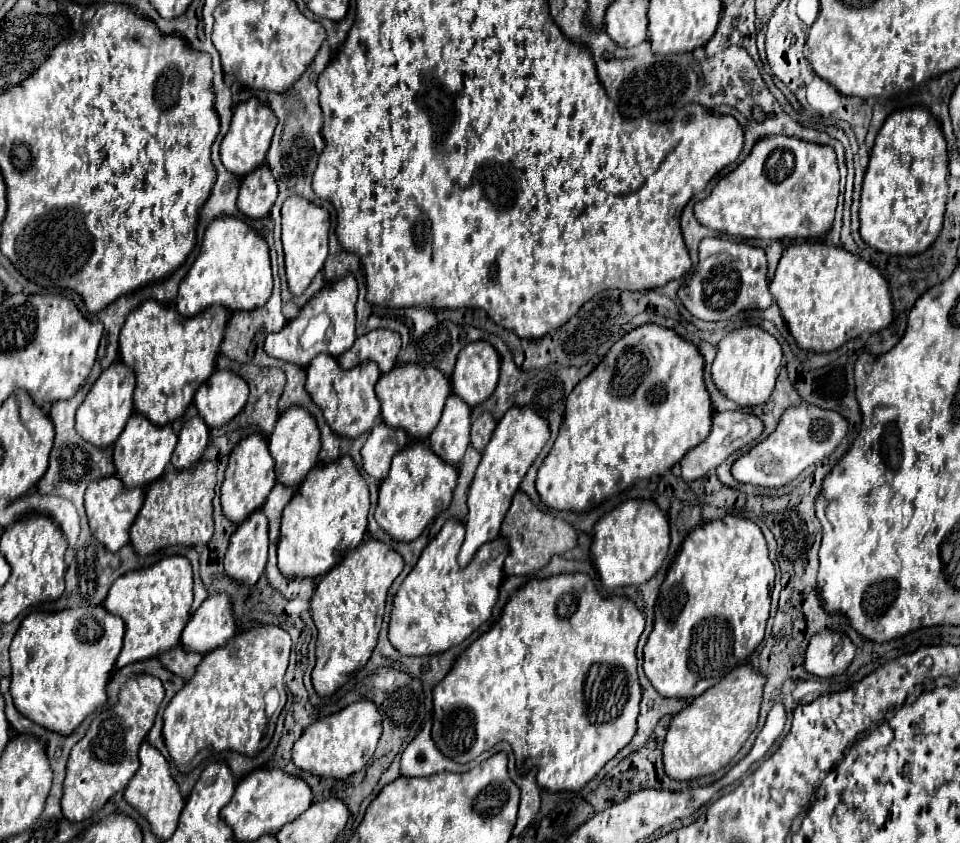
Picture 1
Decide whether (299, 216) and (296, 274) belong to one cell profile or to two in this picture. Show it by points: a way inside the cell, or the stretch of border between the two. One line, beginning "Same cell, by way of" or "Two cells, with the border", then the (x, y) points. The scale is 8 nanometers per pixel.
Same cell, by way of (303, 251), (298, 276)

